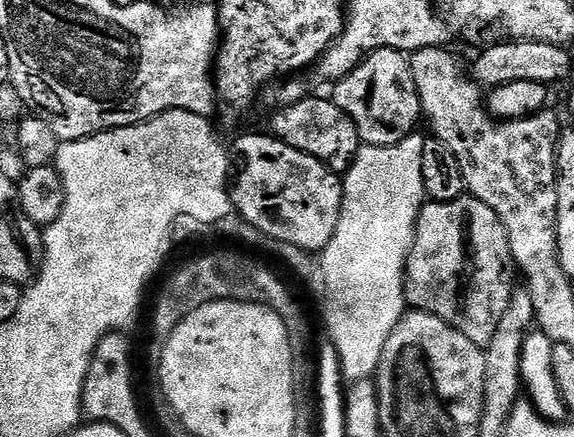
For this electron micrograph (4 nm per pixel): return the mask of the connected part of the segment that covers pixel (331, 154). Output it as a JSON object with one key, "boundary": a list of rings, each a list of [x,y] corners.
{"boundary":[[[330,98],[303,99],[300,103],[285,108],[275,119],[273,134],[290,147],[303,151],[314,159],[320,159],[332,169],[346,168],[361,146],[355,122]]]}

